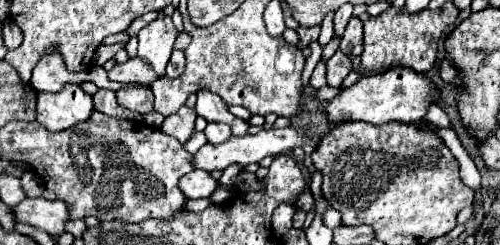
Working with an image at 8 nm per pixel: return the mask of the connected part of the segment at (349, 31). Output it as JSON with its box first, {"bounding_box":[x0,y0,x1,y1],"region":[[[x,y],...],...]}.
{"bounding_box":[340,18,362,56],"region":[[[352,18],[346,26],[344,38],[340,40],[340,50],[348,56],[360,56],[362,54],[362,22],[358,18]]]}

